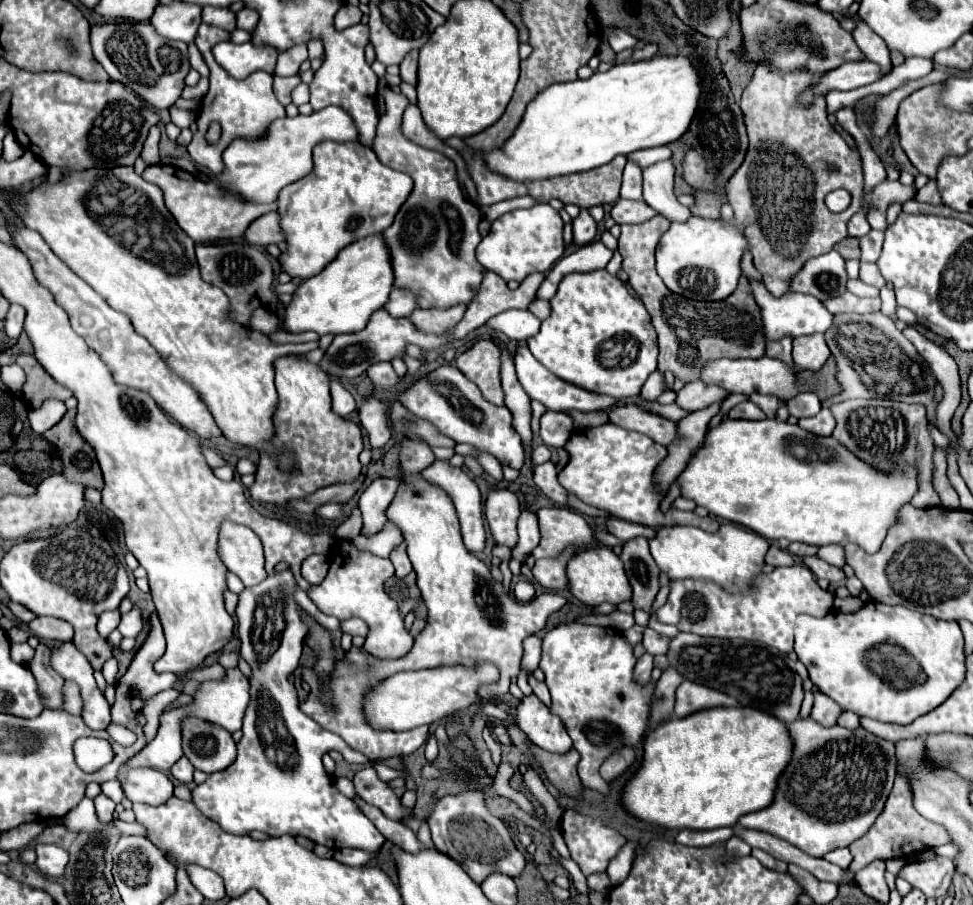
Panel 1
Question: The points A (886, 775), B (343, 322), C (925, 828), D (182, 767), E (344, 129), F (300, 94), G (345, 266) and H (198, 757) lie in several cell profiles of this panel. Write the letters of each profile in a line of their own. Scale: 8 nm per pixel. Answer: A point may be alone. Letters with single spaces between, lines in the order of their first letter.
A
B G
C
D
E
F
H

